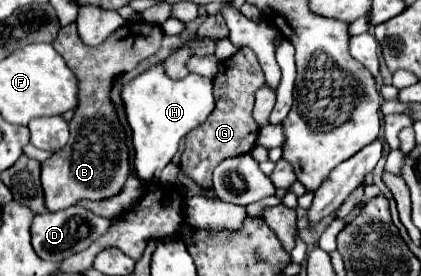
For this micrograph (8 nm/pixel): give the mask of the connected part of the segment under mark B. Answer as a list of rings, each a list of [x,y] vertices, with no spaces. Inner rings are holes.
[[[131,22],[121,26],[119,30],[115,30],[111,36],[107,36],[99,46],[87,46],[77,32],[77,24],[69,24],[63,26],[53,42],[53,48],[63,56],[63,60],[67,62],[67,66],[73,70],[77,84],[79,84],[79,104],[75,108],[75,114],[69,122],[69,142],[65,144],[63,150],[55,152],[49,160],[41,162],[41,186],[45,192],[45,206],[51,212],[63,210],[73,206],[77,200],[81,198],[89,198],[89,200],[103,200],[109,196],[119,194],[119,190],[123,188],[127,174],[129,174],[129,162],[127,162],[127,144],[125,144],[125,128],[119,124],[115,108],[109,100],[111,88],[113,88],[113,80],[119,74],[125,74],[129,70],[133,70],[141,60],[153,56],[159,50],[159,44],[163,40],[163,30],[157,24],[149,24],[149,22]]]

